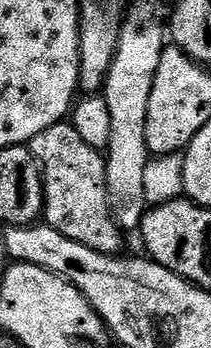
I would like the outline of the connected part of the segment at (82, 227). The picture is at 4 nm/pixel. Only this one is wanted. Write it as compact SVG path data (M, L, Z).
M62 122L43 130L43 134L29 141L27 147L41 165L44 223L83 246L91 246L91 250L99 250L108 256L118 255L122 251L123 232L109 215L104 155L79 138L72 122Z

